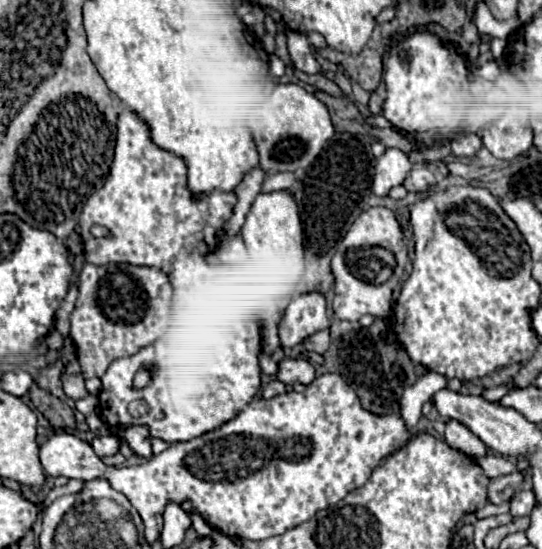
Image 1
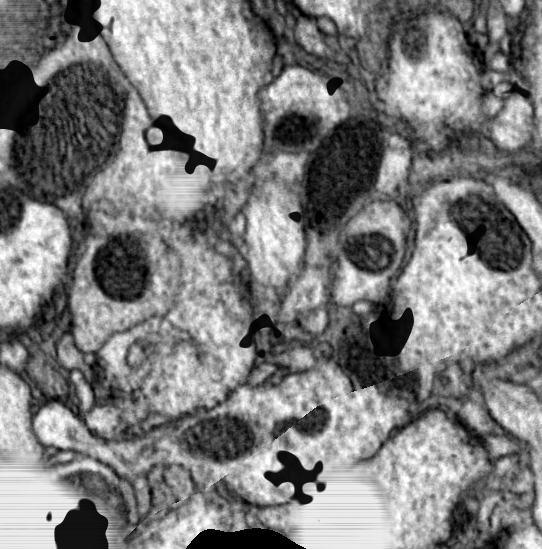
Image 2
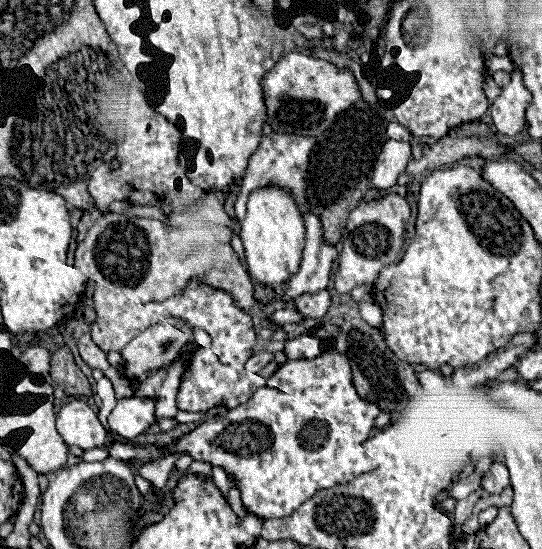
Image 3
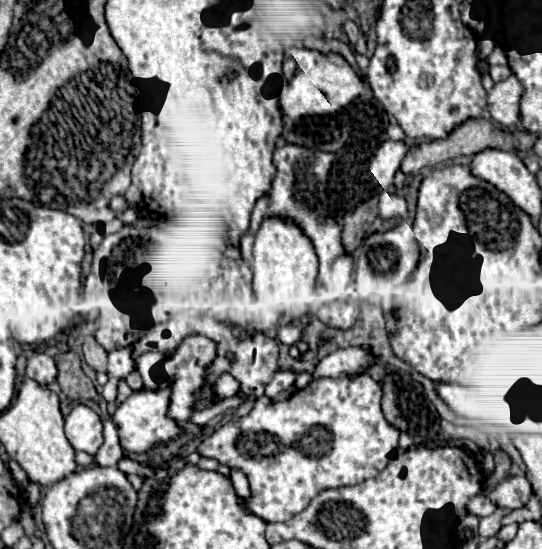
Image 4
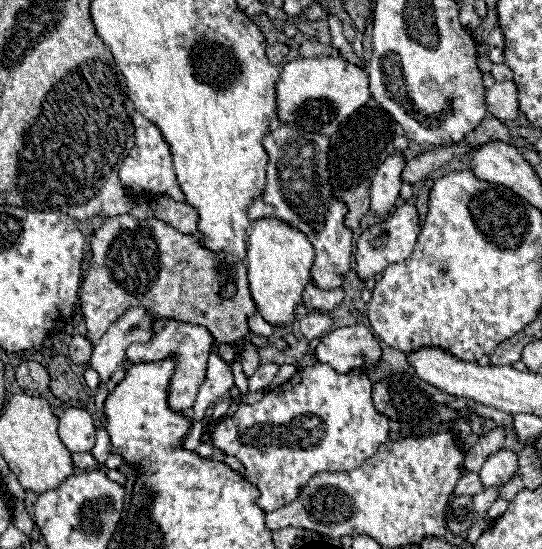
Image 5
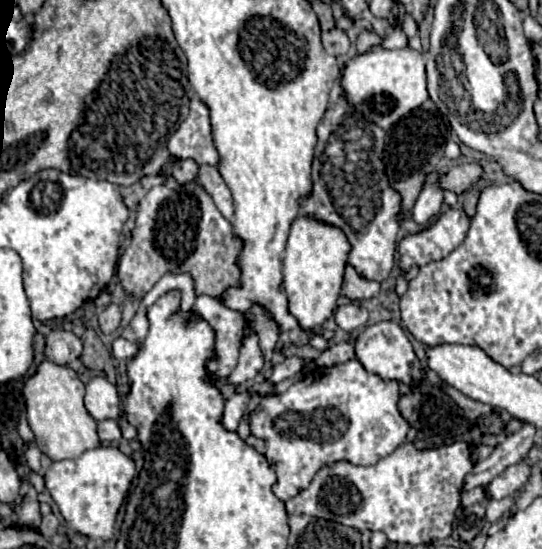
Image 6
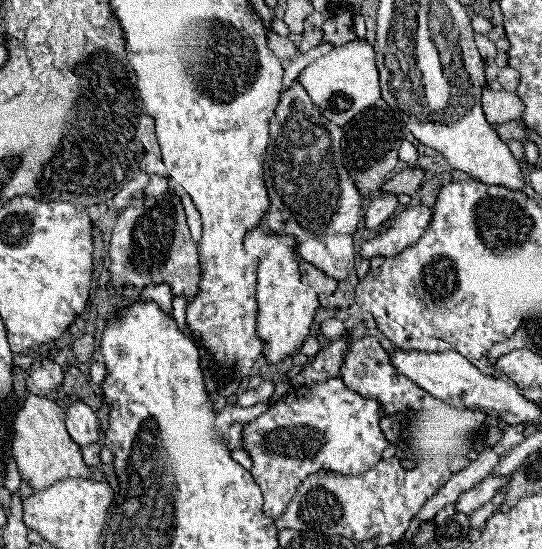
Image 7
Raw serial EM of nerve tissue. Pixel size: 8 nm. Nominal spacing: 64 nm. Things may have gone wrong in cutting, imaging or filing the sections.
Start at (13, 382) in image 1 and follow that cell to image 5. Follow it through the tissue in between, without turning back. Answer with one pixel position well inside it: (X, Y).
(32, 378)

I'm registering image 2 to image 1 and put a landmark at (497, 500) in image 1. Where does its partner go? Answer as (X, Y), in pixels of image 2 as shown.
(505, 478)

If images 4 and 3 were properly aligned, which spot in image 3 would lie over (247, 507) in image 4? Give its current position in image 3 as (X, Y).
(243, 502)

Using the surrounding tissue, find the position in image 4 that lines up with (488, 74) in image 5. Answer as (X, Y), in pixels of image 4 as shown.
(487, 74)

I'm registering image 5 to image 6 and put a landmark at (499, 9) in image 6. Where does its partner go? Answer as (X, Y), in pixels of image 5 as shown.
(435, 2)

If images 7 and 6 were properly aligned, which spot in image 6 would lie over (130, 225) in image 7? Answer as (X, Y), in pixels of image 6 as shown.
(159, 202)

